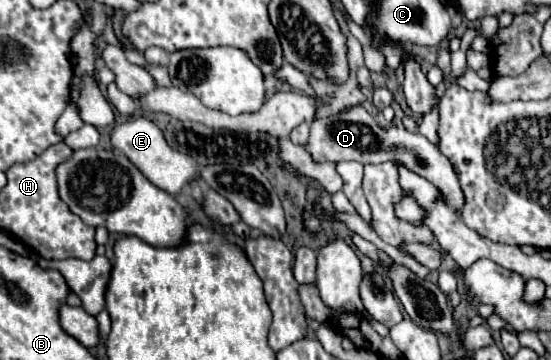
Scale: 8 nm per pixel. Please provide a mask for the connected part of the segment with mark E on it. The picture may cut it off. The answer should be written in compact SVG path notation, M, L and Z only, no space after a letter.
M145 117L123 121L123 123L115 125L111 129L111 145L115 149L119 149L153 185L157 185L159 189L163 189L171 195L177 195L183 189L183 185L187 185L191 179L199 177L199 165L195 163L195 159L175 151L165 141L163 131Z

